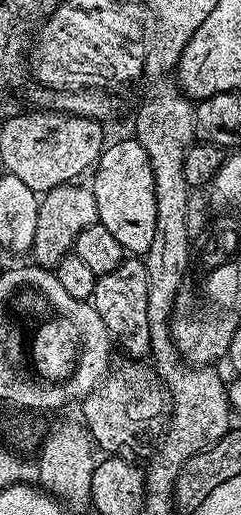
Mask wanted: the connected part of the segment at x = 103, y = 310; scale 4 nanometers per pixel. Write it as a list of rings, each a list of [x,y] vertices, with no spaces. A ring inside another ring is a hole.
[[[126,259],[115,271],[97,278],[91,298],[109,336],[129,359],[145,359],[151,353],[151,327],[147,321],[147,267],[144,260]]]

